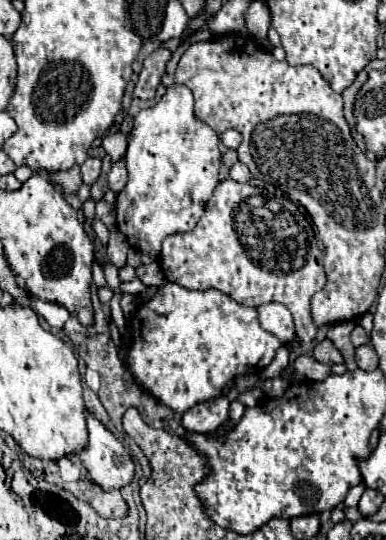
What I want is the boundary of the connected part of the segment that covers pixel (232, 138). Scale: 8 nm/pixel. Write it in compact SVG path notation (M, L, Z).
M227 130L221 134L221 142L227 146L227 148L239 148L241 144L241 134L237 130Z

